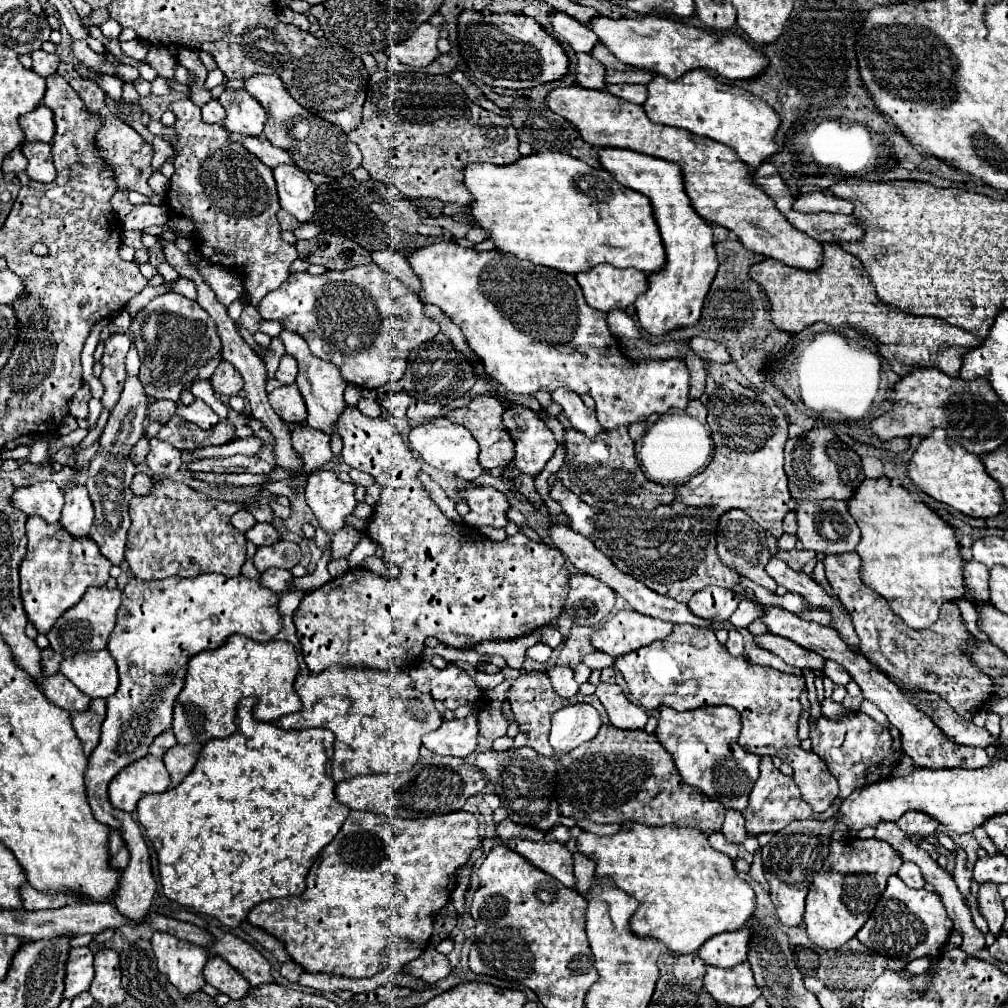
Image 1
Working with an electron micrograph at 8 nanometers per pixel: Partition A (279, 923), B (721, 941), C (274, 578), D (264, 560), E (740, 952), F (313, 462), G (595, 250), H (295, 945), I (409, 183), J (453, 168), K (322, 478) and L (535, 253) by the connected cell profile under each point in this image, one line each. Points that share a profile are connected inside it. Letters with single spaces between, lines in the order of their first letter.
A H
B E
C
D
F
G L
I J
K

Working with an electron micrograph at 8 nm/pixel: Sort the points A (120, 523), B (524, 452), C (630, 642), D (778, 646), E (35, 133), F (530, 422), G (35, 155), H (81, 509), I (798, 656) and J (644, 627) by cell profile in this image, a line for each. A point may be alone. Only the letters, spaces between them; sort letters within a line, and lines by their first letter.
A
B F
C J
D I
E
G
H

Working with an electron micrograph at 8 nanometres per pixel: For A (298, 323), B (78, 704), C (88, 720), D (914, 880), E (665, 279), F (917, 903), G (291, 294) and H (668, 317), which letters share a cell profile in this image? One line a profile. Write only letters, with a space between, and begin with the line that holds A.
A G
B
C
D
E H
F

